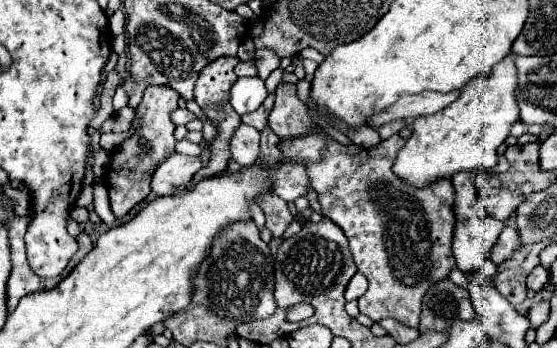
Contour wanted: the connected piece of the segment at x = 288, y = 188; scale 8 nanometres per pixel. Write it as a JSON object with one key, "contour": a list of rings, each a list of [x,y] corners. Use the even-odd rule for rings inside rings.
{"contour":[[[293,165],[293,167],[281,167],[277,171],[273,193],[285,201],[295,201],[307,195],[309,187],[311,187],[311,181],[305,165]]]}

